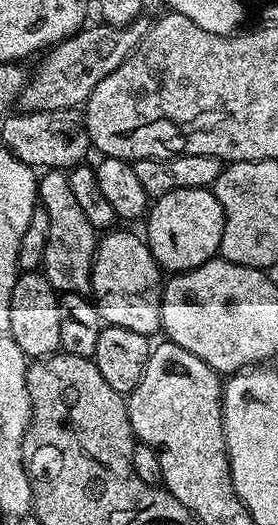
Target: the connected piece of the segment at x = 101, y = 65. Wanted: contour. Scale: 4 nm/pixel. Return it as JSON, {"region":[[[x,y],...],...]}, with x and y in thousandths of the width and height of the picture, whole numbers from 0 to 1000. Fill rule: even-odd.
{"region":[[[511,30],[453,50],[309,48],[205,82],[144,112],[151,118],[133,143],[94,154],[83,175],[58,190],[58,208],[122,217],[288,204],[320,189],[327,175],[342,175],[342,160],[356,160],[371,145],[399,145],[399,137],[414,137],[414,130],[428,130],[428,122],[442,122],[442,114],[457,114],[457,107],[471,107],[471,99],[522,74],[543,48],[540,36],[529,36]]]}

